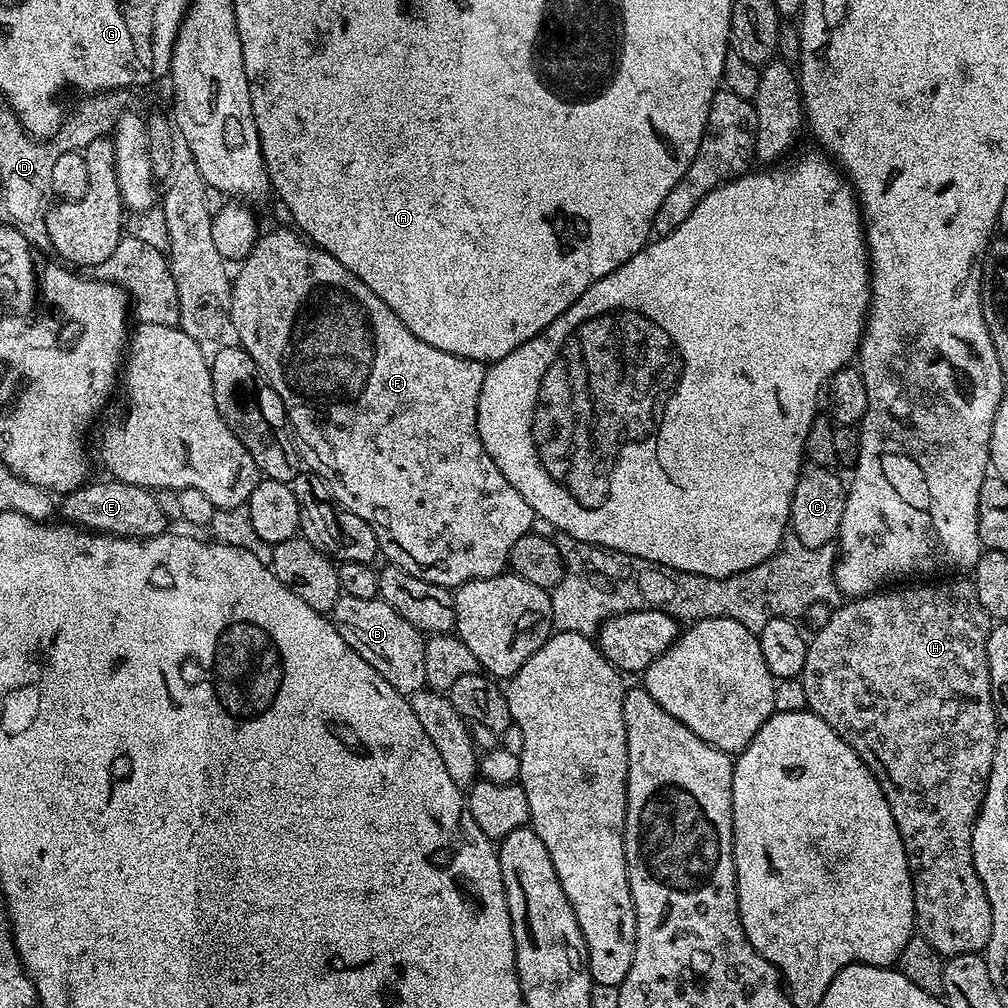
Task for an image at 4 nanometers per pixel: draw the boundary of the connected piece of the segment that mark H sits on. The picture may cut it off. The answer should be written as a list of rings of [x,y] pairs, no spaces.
[[[944,578],[941,584],[932,584],[936,582],[924,582],[921,588],[904,588],[908,586],[896,586],[891,590],[881,590],[873,592],[871,596],[862,596],[859,598],[849,599],[848,604],[844,604],[820,629],[816,632],[816,637],[811,637],[808,640],[808,653],[806,654],[806,662],[798,677],[799,680],[806,686],[806,702],[808,703],[807,711],[812,712],[818,718],[822,718],[822,722],[829,724],[832,729],[838,734],[838,738],[842,738],[842,742],[846,742],[854,750],[854,754],[858,754],[858,758],[862,758],[864,765],[870,770],[870,774],[874,774],[874,778],[878,778],[878,786],[882,786],[882,794],[886,798],[886,802],[890,806],[890,814],[894,814],[894,822],[898,826],[898,834],[902,838],[902,846],[906,850],[906,858],[908,859],[908,869],[912,875],[912,889],[914,890],[914,906],[916,907],[916,932],[926,938],[926,942],[930,942],[930,946],[934,946],[934,950],[938,950],[941,956],[947,958],[949,956],[957,956],[958,954],[970,954],[971,952],[983,953],[990,942],[990,926],[992,925],[992,915],[990,914],[990,902],[986,898],[986,890],[982,886],[982,882],[976,873],[974,866],[974,858],[972,857],[972,831],[976,825],[976,816],[980,813],[980,804],[984,800],[984,791],[988,785],[988,775],[992,769],[994,762],[994,750],[996,749],[996,737],[998,735],[998,721],[996,719],[996,701],[992,695],[992,679],[990,678],[990,666],[986,658],[986,642],[990,630],[994,627],[994,621],[988,615],[988,611],[982,606],[982,602],[978,602],[978,594],[976,593],[975,583],[968,578]]]

